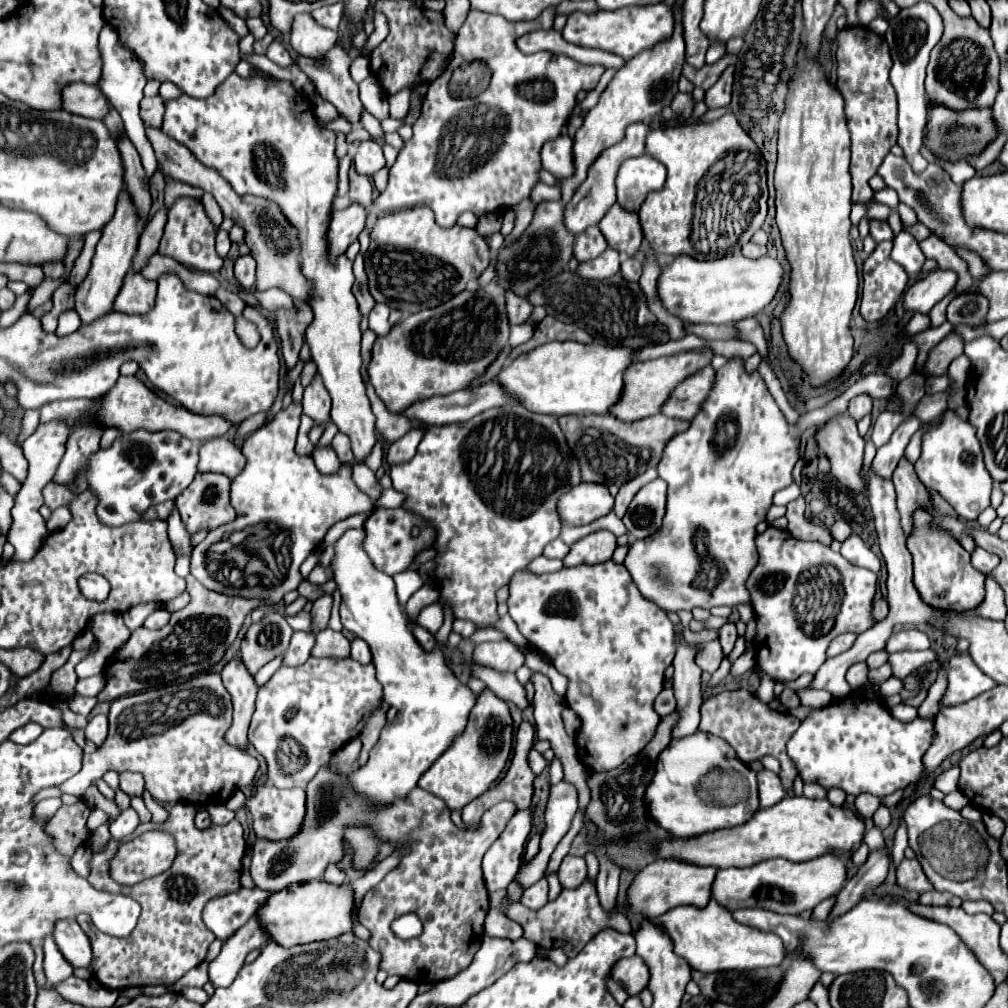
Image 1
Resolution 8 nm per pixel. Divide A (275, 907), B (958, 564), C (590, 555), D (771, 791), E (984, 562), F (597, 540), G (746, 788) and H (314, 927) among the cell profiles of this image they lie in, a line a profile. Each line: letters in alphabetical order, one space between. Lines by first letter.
A H
B
C F
D
E
G

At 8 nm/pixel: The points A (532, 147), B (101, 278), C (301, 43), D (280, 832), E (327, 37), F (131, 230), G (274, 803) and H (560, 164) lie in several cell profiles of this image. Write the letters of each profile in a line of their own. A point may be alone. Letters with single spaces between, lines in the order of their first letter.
A
B F
C E
D G
H

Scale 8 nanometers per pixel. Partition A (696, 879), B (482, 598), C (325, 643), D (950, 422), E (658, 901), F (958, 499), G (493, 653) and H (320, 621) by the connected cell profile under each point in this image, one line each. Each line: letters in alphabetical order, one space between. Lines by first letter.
A E
B
C
D F
G
H

